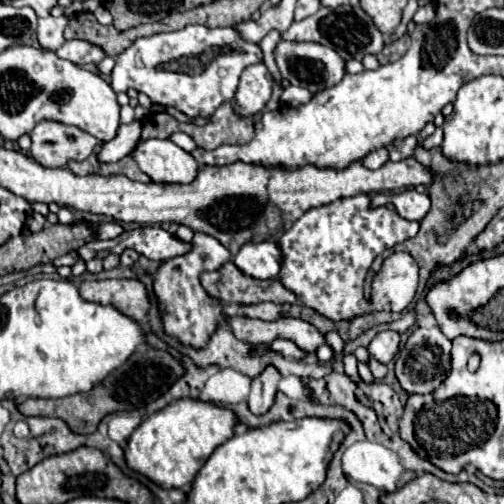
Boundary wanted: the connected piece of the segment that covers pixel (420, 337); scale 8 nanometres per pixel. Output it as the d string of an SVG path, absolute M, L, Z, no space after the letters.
M418 327L408 337L404 349L396 357L396 377L404 391L408 393L430 393L434 391L450 373L450 347L452 341L440 331L440 327Z

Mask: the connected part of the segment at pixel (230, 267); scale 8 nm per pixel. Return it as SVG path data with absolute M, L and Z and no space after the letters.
M230 261L218 271L206 271L200 275L206 293L222 303L230 305L256 305L264 301L272 303L296 303L296 295L288 291L278 279L252 279L238 271Z

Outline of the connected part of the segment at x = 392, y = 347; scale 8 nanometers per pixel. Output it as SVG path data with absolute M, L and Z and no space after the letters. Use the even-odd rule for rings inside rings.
M382 331L372 339L368 351L376 361L388 365L398 353L398 345L400 345L400 335L396 331Z

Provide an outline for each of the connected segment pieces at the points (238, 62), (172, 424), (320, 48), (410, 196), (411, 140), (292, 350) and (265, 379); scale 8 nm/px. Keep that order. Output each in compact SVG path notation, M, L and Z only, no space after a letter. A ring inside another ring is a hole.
M188 25L180 31L136 39L118 55L110 85L114 93L134 87L146 93L152 103L170 105L188 117L210 117L224 101L234 99L240 73L254 63L262 63L262 49L256 43L244 41L236 27L210 29Z
M178 399L146 417L132 431L124 447L126 465L162 489L182 489L192 483L200 465L204 465L212 451L232 437L234 423L236 415L230 409L202 403L198 399Z
M280 41L276 47L276 63L282 73L282 77L298 87L306 87L312 93L318 93L322 89L328 89L332 85L338 85L342 77L346 75L346 61L334 51L320 43L294 43L294 41Z
M406 189L398 195L392 195L392 203L396 213L408 221L422 221L430 211L430 199L426 193L418 193L416 189Z
M416 135L390 143L390 145L386 147L388 153L390 153L390 161L402 161L402 159L414 157L414 149L416 149L416 145L418 145L418 137L416 137Z
M276 339L276 341L272 341L272 343L270 343L270 351L276 351L276 353L280 353L280 355L286 357L286 359L300 359L300 357L306 355L302 349L298 349L298 347L296 347L292 341L288 341L288 339Z
M268 367L258 379L252 379L252 391L248 397L248 409L256 415L264 415L274 401L278 389L280 373L274 367Z

